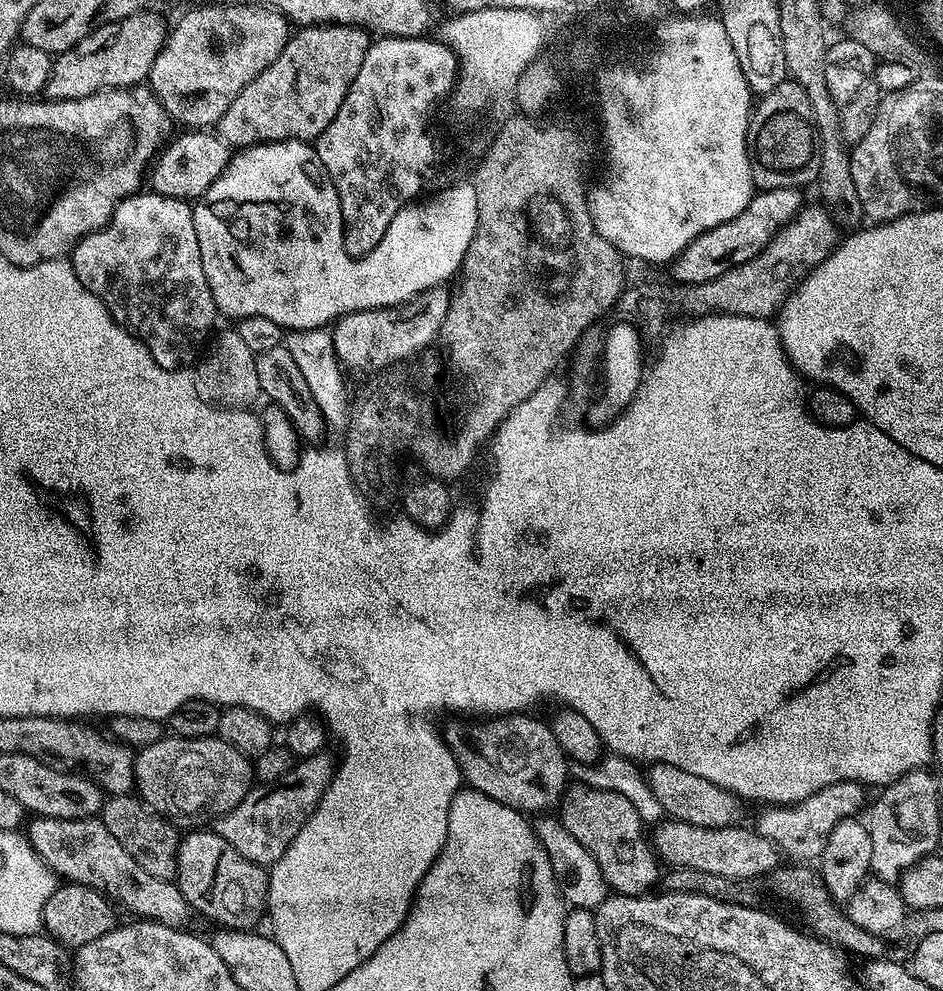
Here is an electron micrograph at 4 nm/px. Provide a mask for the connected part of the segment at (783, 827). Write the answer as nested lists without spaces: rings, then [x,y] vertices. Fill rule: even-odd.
[[[843,780],[818,790],[810,798],[799,800],[796,804],[765,807],[765,812],[757,818],[756,824],[754,823],[755,831],[759,832],[762,838],[774,842],[774,846],[779,848],[785,857],[793,856],[796,859],[793,861],[796,862],[815,861],[824,853],[830,830],[834,830],[838,822],[853,819],[859,813],[856,811],[865,807],[864,792],[865,785],[857,784],[854,780]]]

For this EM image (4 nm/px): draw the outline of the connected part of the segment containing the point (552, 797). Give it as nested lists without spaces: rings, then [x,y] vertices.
[[[512,714],[507,718],[492,718],[481,724],[463,724],[460,720],[452,720],[448,729],[443,729],[442,735],[449,748],[456,754],[456,761],[465,781],[468,780],[473,789],[506,806],[525,814],[544,814],[555,809],[561,803],[566,789],[569,787],[568,764],[569,757],[565,756],[556,735],[551,727],[540,720],[531,720],[528,714]]]

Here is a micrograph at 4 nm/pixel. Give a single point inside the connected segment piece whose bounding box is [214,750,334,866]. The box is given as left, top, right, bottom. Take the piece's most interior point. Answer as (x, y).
(262, 827)

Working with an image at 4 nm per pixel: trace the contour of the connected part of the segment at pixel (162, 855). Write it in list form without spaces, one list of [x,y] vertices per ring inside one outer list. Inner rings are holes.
[[[139,795],[112,796],[105,799],[104,807],[98,813],[104,821],[106,830],[122,842],[122,846],[154,878],[172,880],[176,875],[176,849],[178,832],[161,813],[152,811]],[[177,835],[177,836],[176,836]]]

